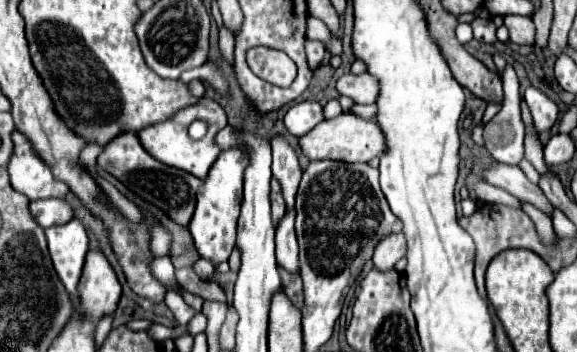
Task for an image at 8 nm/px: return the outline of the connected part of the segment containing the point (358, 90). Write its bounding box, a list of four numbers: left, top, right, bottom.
[336,72,380,104]

